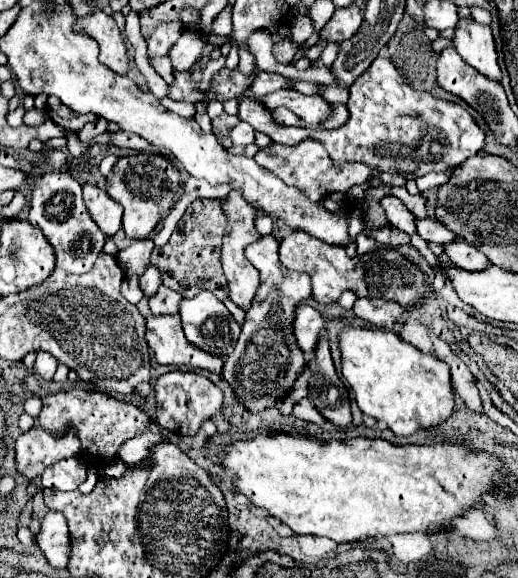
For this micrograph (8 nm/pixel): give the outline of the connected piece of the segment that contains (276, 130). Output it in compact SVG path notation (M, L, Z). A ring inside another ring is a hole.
M377 58L365 74L361 74L351 86L351 96L347 100L349 120L337 130L317 130L291 126L281 128L273 126L269 110L261 106L255 98L247 98L239 104L239 118L249 122L255 130L267 134L275 144L281 146L297 146L299 142L311 138L325 144L331 160L343 162L363 162L367 166L381 168L383 172L405 174L405 180L415 180L429 172L441 172L447 168L457 168L469 156L475 156L485 146L485 132L475 124L471 114L459 104L445 102L435 98L429 92L413 90L401 82L401 74L389 58ZM433 128L431 138L431 156L433 158L417 158L417 146L421 146L423 136Z

